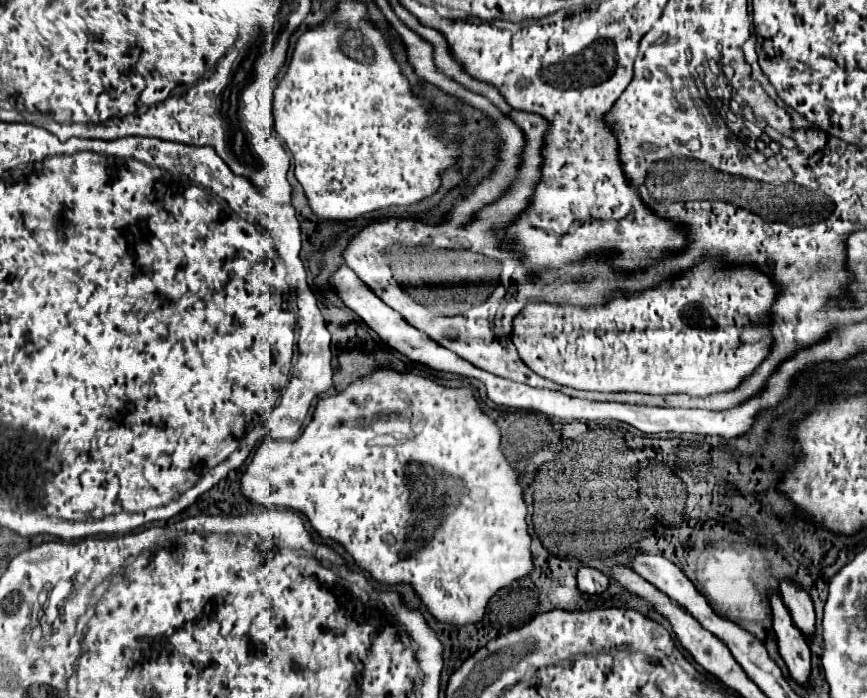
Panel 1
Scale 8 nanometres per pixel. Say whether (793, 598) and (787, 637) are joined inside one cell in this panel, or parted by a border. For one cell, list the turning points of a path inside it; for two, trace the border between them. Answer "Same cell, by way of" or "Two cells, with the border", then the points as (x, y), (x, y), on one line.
Two cells, with the border (778, 594), (781, 595), (784, 606), (791, 614), (794, 626), (799, 628), (808, 640)

